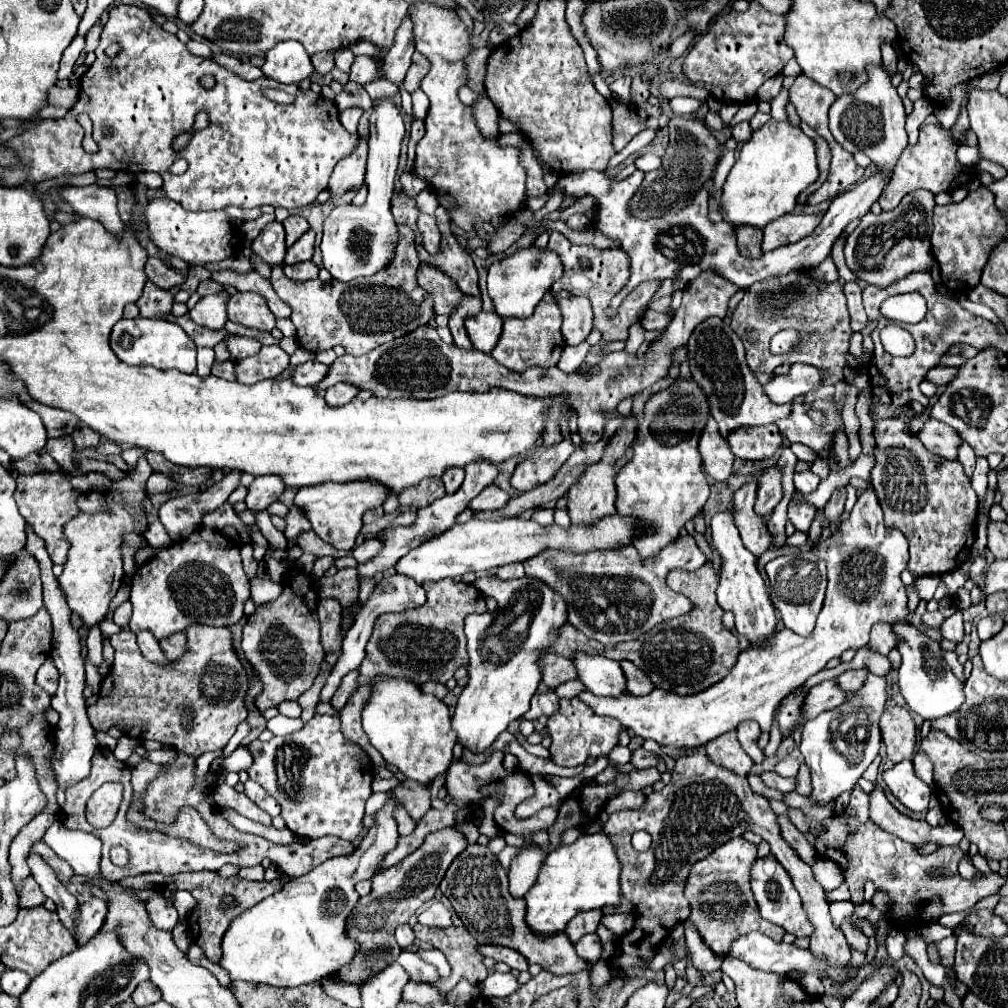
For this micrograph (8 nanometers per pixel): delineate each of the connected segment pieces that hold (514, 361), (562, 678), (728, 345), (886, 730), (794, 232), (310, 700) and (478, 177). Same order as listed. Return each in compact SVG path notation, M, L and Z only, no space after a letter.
M539 302L533 316L527 320L505 320L503 334L495 352L491 356L509 370L525 370L529 366L555 366L561 350L563 350L563 336L561 336L561 312L555 302Z
M543 654L539 660L541 682L549 688L557 688L567 680L575 680L575 670L571 668L571 660L555 654Z
M721 318L703 320L691 334L687 342L689 350L689 368L693 382L705 392L711 416L719 424L719 434L727 438L733 428L741 426L765 426L777 420L783 420L791 414L791 404L775 404L763 392L755 372L745 362L745 348L741 338L725 326Z
M885 706L879 728L881 728L881 738L887 746L887 756L891 762L913 758L915 722L909 710L899 706Z
M825 212L787 214L787 216L781 216L779 220L773 220L763 230L763 252L807 238L821 224L823 216Z
M323 662L323 668L321 668L319 676L315 678L315 684L311 686L311 690L307 690L307 692L297 700L297 702L301 704L301 708L303 708L303 714L301 714L301 720L303 720L303 722L307 722L307 720L311 720L311 716L315 716L315 708L317 708L317 704L319 704L319 692L321 692L321 688L323 688L327 676L329 676L329 674L325 672L325 662Z
M413 2L407 14L413 22L415 48L431 60L431 70L421 82L431 106L425 118L425 136L417 144L417 176L425 178L433 188L447 190L457 200L461 210L449 216L467 232L473 230L475 218L489 222L495 214L511 216L511 212L525 206L525 170L519 166L519 150L499 148L495 138L483 138L473 122L471 108L457 96L457 90L467 82L463 62L471 48L467 26L457 12L431 2Z

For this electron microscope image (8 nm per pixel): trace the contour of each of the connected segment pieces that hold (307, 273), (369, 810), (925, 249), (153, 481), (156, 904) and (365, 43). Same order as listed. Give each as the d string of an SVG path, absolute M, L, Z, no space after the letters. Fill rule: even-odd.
M307 260L307 262L299 262L299 264L293 264L293 266L285 266L283 268L285 274L293 280L299 280L299 282L307 282L307 280L315 280L319 276L319 268L315 266L315 262Z
M373 794L369 800L367 800L367 806L365 806L365 814L375 814L387 800L387 794Z
M915 190L907 194L895 210L881 212L881 214L865 214L859 226L847 236L845 242L845 260L855 276L871 286L887 288L893 282L913 274L931 270L933 256L931 256L931 212L935 206L935 196L927 190ZM857 262L857 270L853 268Z
M153 472L147 480L147 492L149 494L161 494L161 492L171 492L175 488L177 480L173 480L171 476L163 474L163 472Z
M155 896L149 900L149 912L151 912L151 920L157 928L171 932L177 926L177 912L173 906L167 906L165 900L161 896Z
M361 40L359 44L355 44L355 50L353 50L353 54L355 56L359 56L359 54L365 54L365 56L373 56L373 58L377 58L381 64L383 64L383 58L379 58L379 54L377 54L377 48L369 42L369 40Z

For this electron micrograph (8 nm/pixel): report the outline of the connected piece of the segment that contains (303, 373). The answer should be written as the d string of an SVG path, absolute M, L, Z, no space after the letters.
M309 360L309 362L299 364L299 366L289 366L287 370L291 372L291 380L297 386L313 386L319 380L323 380L323 376L327 372L327 366L319 364L317 360Z

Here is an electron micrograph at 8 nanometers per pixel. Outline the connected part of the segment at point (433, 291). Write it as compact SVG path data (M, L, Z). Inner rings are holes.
M423 262L419 266L417 280L431 294L437 314L449 316L451 308L455 308L455 304L459 304L459 300L463 296L463 292L459 292L457 284L443 270L435 268L433 264Z

